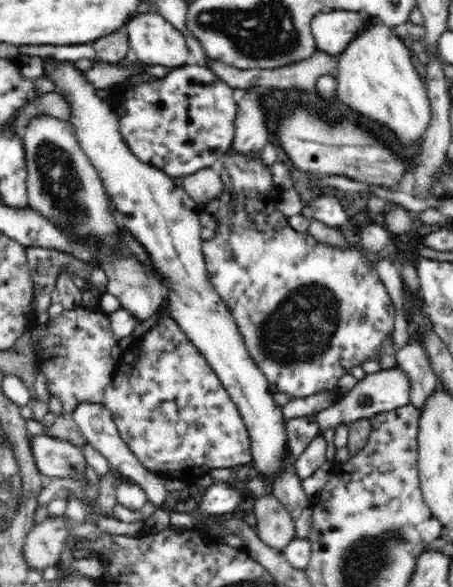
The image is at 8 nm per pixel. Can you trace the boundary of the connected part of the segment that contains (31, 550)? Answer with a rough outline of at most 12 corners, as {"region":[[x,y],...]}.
{"region":[[48,516],[26,537],[25,562],[39,571],[57,565],[71,529]]}

